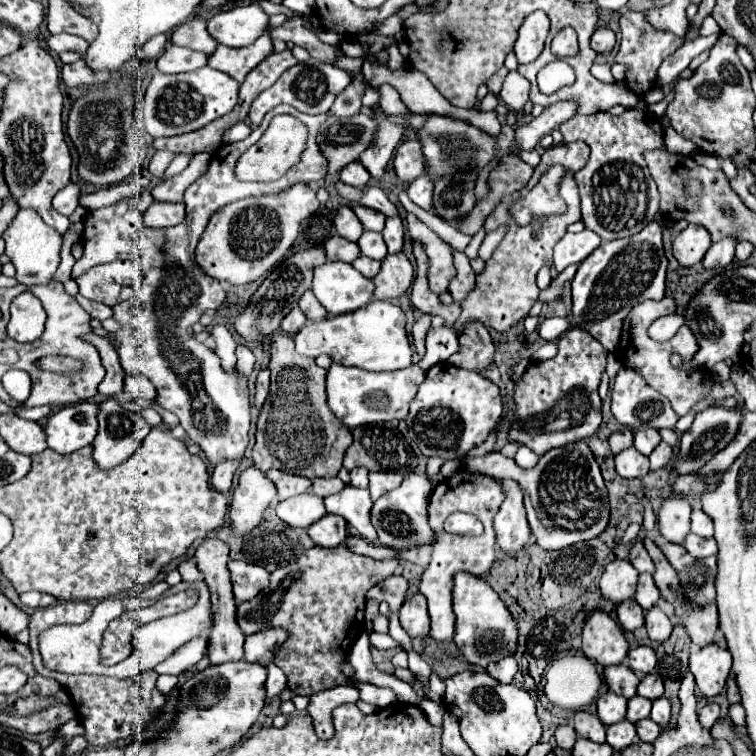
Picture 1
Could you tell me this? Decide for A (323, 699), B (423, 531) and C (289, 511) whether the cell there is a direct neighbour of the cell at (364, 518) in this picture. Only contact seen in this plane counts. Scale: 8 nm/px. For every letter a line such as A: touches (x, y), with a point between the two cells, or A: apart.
A: apart
B: touches (372, 522)
C: touches (324, 505)

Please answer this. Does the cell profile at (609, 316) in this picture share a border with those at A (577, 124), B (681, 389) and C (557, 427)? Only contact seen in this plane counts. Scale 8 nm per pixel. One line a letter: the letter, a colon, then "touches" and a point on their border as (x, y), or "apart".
A: touches (629, 236)
B: touches (642, 302)
C: touches (593, 337)

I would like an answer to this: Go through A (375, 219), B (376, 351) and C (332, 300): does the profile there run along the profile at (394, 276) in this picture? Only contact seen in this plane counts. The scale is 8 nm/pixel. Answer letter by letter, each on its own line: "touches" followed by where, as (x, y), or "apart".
A: apart
B: touches (385, 300)
C: touches (374, 288)

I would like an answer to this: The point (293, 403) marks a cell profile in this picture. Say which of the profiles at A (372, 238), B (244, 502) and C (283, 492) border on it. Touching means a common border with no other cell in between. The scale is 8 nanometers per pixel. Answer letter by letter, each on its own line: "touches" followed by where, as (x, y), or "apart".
A: apart
B: touches (258, 468)
C: touches (289, 473)

